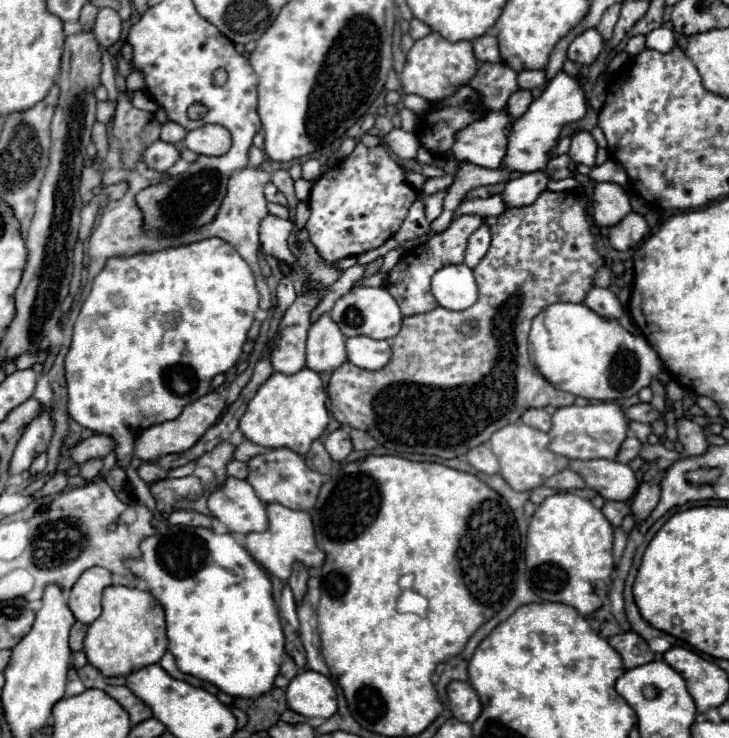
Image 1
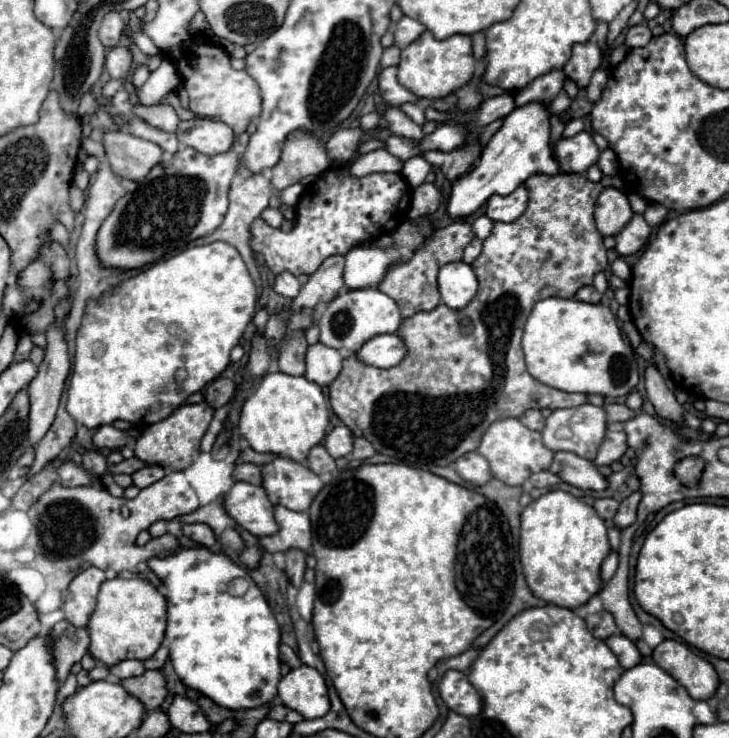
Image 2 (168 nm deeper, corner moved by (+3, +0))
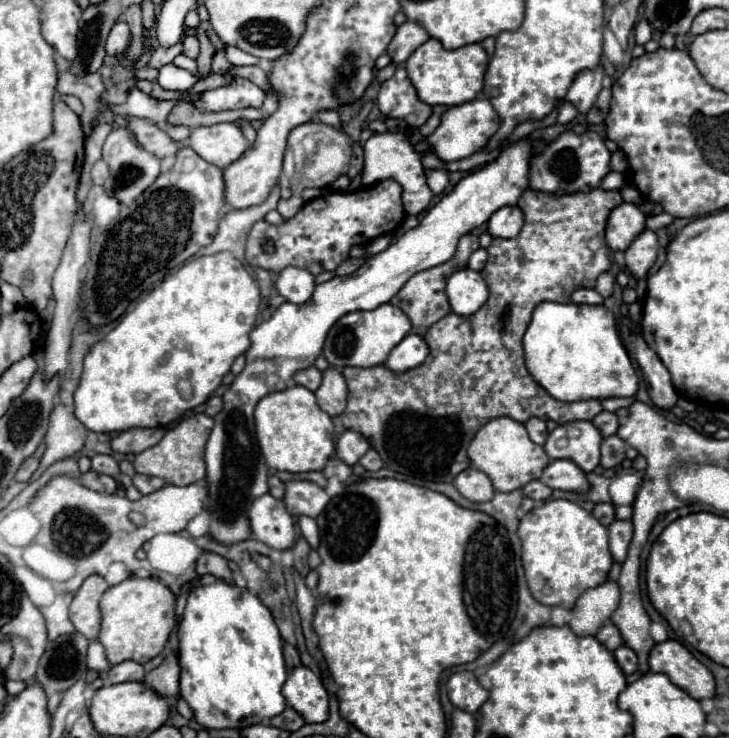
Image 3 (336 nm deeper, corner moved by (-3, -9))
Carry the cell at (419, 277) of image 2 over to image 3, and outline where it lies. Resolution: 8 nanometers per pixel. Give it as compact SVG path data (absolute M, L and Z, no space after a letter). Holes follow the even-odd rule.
M465 234L461 240L459 240L459 246L457 246L457 252L453 254L451 260L447 260L445 264L439 264L435 268L427 268L423 272L417 272L413 274L405 286L391 298L391 304L393 306L399 306L407 316L409 320L413 322L413 332L415 334L425 334L437 320L441 320L443 316L447 316L451 312L451 306L449 306L449 300L445 296L445 284L447 284L447 278L457 272L457 270L463 270L467 268L467 260L469 256L479 248L479 238L473 236L473 234Z

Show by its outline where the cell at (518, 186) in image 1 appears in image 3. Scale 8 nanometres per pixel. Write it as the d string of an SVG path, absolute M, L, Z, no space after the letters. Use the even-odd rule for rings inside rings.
M519 206L499 208L487 222L487 232L493 238L515 238L523 226L523 212Z

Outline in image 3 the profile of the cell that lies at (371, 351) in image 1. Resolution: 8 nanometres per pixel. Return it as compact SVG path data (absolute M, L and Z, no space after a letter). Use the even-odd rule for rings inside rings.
M411 332L391 350L389 358L385 360L385 366L393 372L405 372L405 370L411 370L411 368L423 364L427 354L429 354L429 350L427 350L425 338Z

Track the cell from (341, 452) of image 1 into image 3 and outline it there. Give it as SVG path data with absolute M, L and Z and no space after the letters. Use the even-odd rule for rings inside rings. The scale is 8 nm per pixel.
M345 430L345 432L341 434L341 438L337 440L337 456L339 456L345 464L349 464L349 466L357 464L359 458L361 458L369 448L371 448L371 444L369 444L359 432L353 432L353 430Z

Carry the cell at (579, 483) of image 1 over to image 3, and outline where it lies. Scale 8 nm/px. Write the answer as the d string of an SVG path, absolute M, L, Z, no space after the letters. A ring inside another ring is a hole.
M531 480L527 486L523 486L521 488L523 490L523 494L527 496L527 498L531 498L531 500L535 500L535 502L543 502L543 500L547 500L547 498L551 498L551 488L549 486L545 486L543 482L539 482L539 480Z

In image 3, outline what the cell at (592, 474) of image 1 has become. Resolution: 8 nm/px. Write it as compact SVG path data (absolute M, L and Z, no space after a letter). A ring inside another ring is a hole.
M553 460L543 470L539 480L553 490L575 490L575 492L589 490L585 472L579 470L579 466L575 466L575 462L571 460Z

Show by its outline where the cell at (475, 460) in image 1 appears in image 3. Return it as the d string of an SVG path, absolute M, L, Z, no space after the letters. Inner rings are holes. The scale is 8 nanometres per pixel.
M475 468L463 470L463 474L459 474L453 484L459 490L459 494L471 502L487 502L495 494L489 476Z

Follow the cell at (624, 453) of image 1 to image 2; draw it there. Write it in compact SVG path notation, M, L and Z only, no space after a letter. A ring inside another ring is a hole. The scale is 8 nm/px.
M607 431L607 437L599 449L599 455L595 459L595 465L613 465L621 461L621 457L627 451L627 437L623 431Z

